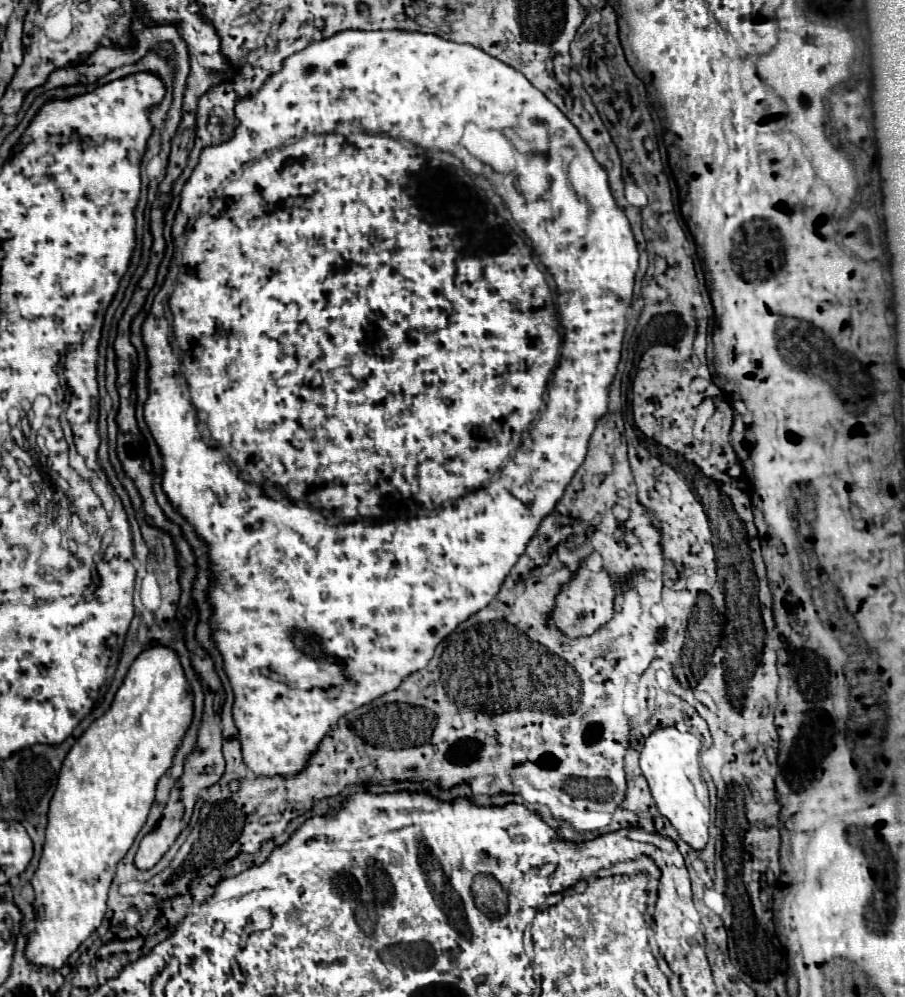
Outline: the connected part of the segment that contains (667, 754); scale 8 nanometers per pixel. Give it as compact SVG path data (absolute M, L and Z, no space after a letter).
M671 726L655 728L655 732L645 740L645 746L641 750L641 770L649 782L659 812L675 822L681 838L693 848L705 848L709 839L708 828L716 828L715 820L710 816L707 784L701 778L699 750L699 738L689 732L679 732Z

